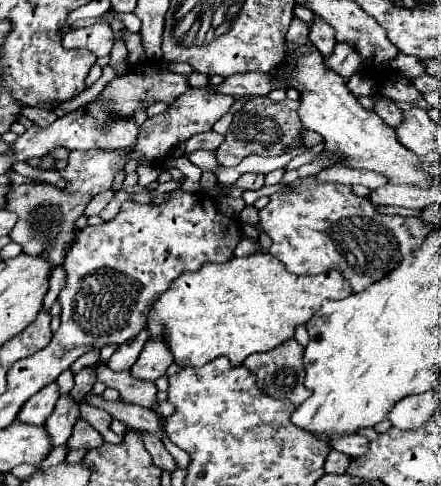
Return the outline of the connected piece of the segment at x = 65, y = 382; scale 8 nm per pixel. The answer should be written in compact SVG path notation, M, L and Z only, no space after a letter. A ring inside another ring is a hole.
M70 370L62 372L62 374L56 378L56 384L58 384L58 388L60 388L60 394L68 394L68 392L72 390L72 386L74 386L74 376L72 376L72 372L70 372Z

